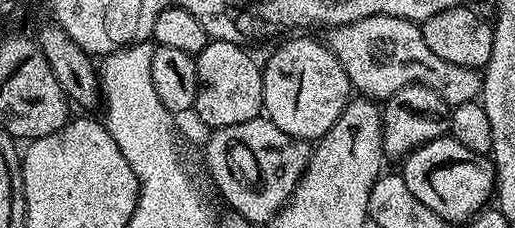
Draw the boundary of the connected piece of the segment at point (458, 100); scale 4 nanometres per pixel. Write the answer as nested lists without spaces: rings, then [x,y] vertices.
[[[362,17],[350,25],[327,28],[326,45],[338,57],[346,77],[363,98],[383,101],[406,85],[426,85],[443,97],[449,108],[475,103],[482,95],[482,75],[477,68],[450,65],[426,45],[424,28],[402,17]]]

